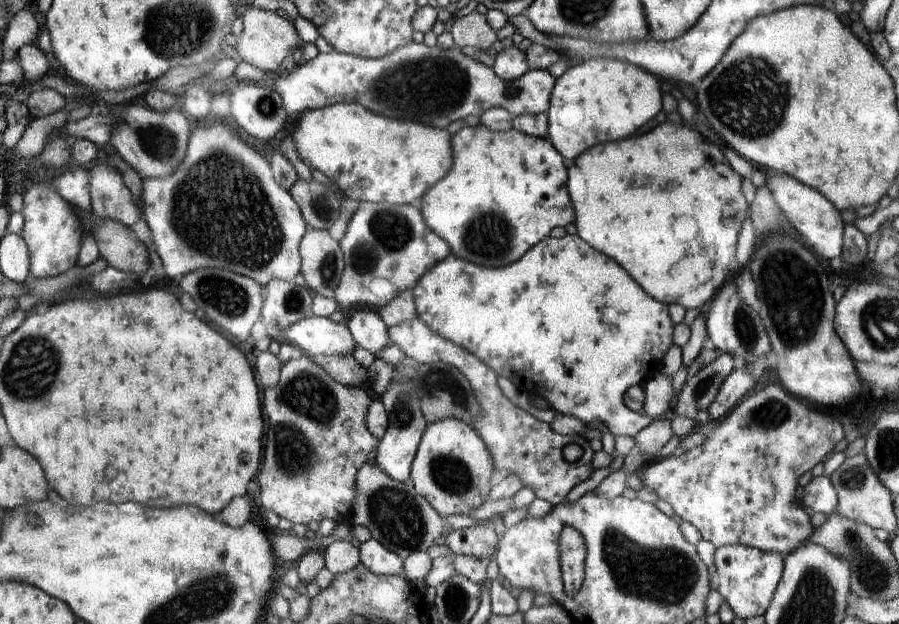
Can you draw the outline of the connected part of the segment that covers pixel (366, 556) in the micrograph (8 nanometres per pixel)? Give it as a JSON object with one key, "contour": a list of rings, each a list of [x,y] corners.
{"contour":[[[371,538],[359,546],[361,563],[377,575],[405,576],[403,560],[382,546],[378,540]]]}

